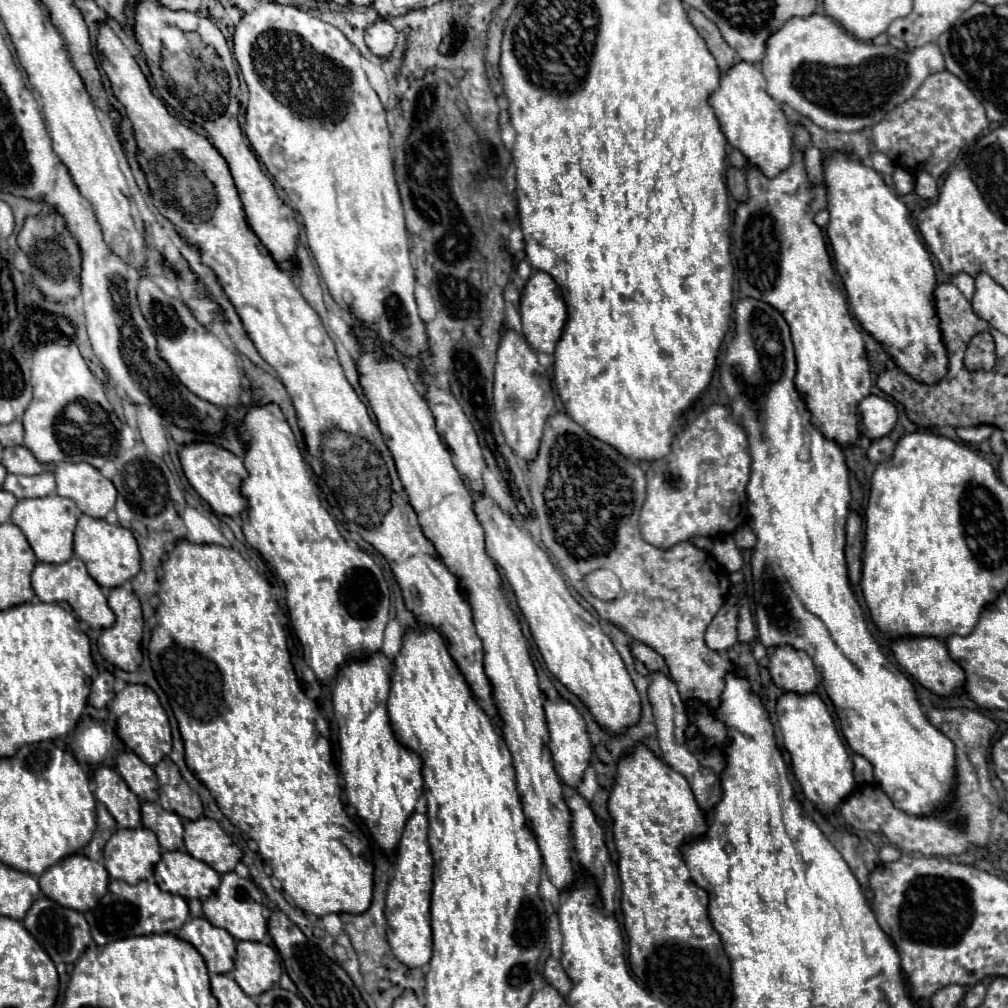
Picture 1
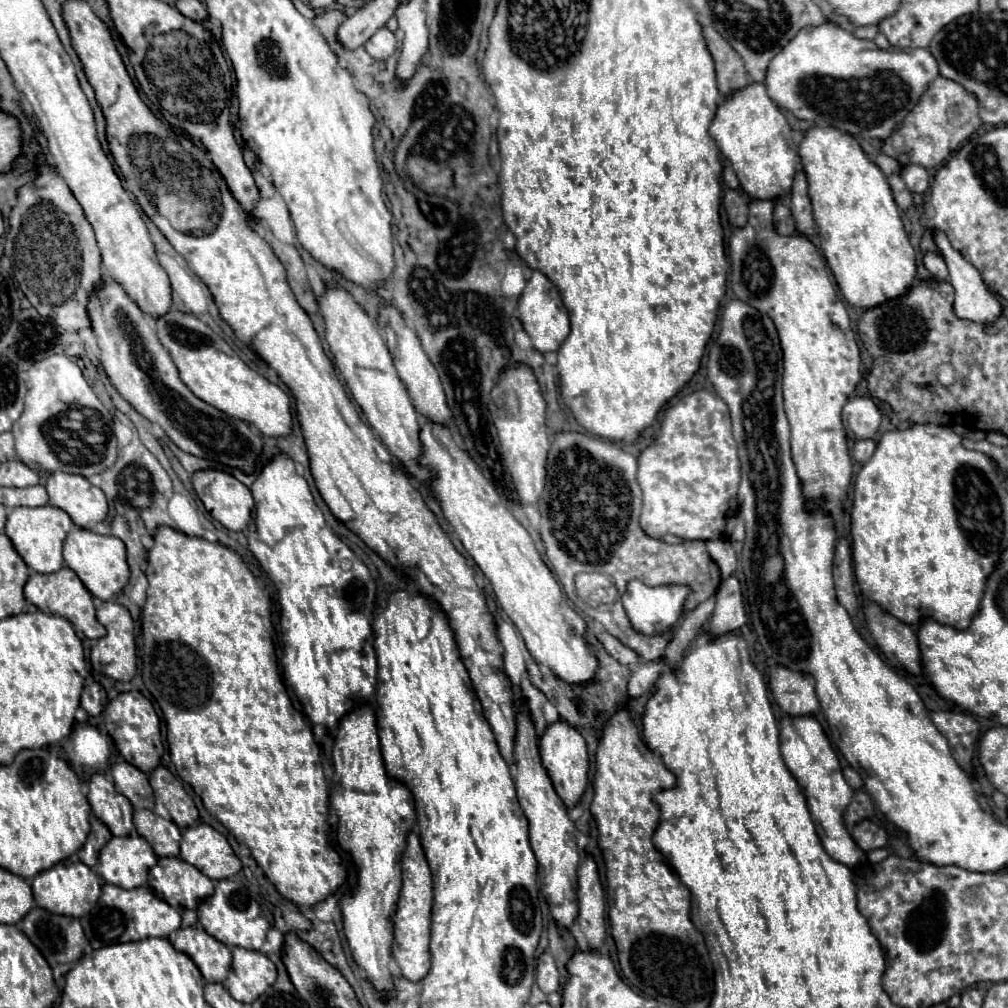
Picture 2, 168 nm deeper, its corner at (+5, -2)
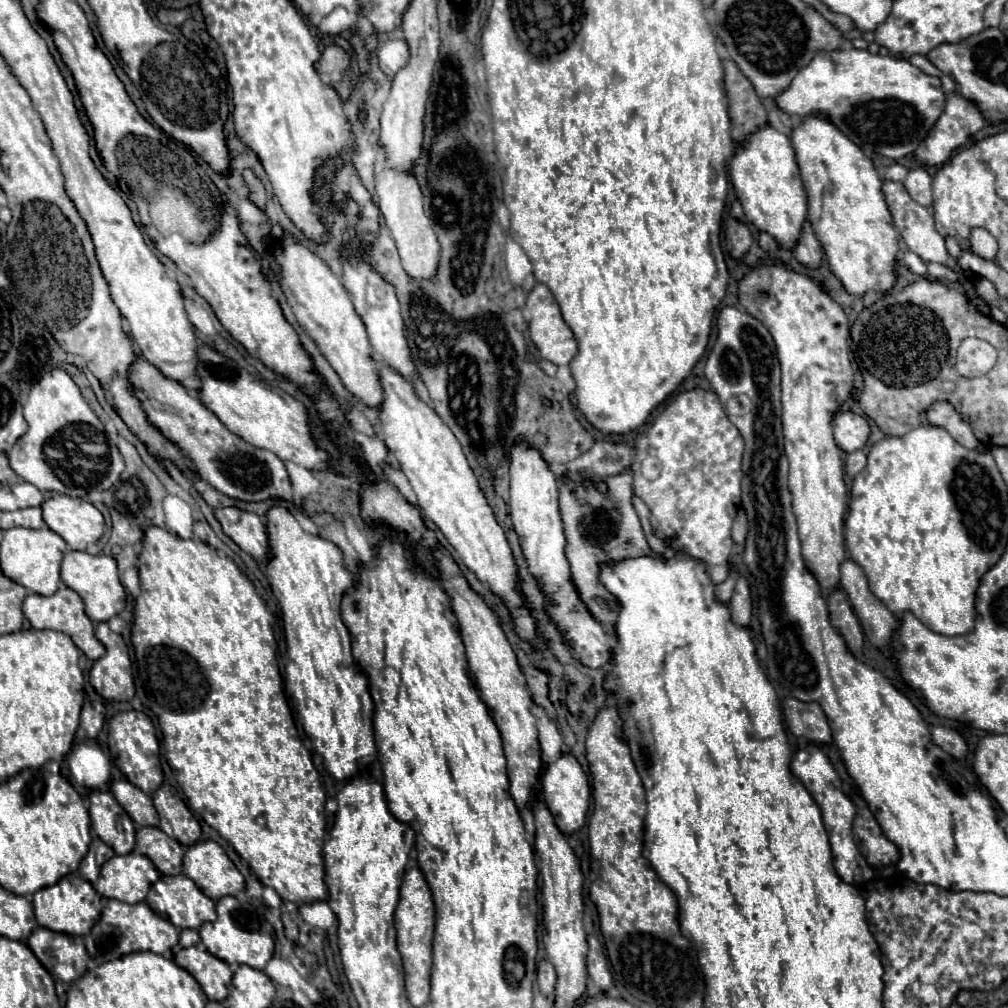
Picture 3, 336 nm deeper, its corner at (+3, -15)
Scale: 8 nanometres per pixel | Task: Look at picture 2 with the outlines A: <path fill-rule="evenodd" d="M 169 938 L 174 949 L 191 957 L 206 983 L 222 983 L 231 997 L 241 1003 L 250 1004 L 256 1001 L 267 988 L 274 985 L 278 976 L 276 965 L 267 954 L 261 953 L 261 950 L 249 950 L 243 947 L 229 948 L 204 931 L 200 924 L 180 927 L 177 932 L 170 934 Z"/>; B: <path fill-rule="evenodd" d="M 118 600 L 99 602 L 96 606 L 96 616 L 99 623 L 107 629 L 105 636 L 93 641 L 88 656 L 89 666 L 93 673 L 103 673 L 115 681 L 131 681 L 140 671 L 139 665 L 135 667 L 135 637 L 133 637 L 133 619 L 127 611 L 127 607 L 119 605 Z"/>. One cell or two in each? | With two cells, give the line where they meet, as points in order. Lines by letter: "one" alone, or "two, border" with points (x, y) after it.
A: two, border (232, 948), (230, 969), (222, 982)
B: one

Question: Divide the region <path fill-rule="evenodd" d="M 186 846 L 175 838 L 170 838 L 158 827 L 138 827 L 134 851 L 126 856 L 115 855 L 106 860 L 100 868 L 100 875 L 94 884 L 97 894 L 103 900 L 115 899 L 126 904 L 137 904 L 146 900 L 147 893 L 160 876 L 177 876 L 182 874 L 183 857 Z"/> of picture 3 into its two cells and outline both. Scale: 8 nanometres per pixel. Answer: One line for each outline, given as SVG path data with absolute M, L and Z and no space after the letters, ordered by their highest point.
M138 827L134 851L148 856L162 877L182 874L186 846L170 838L158 827Z
M131 851L126 856L115 855L106 860L94 888L103 900L115 899L126 904L137 904L146 900L151 886L160 876L148 856Z

